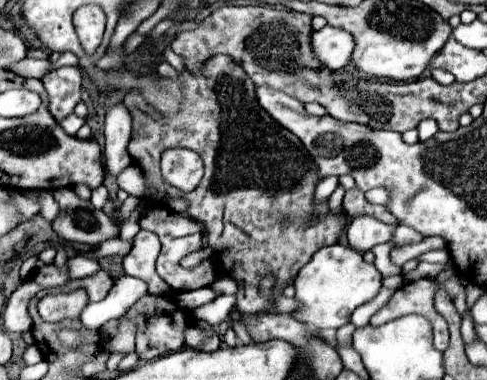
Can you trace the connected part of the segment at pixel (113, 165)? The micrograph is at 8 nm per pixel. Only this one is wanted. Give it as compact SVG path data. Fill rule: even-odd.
M114 105L106 113L106 125L104 125L104 167L108 175L118 177L130 163L132 157L128 155L128 139L132 131L132 119L124 105Z

